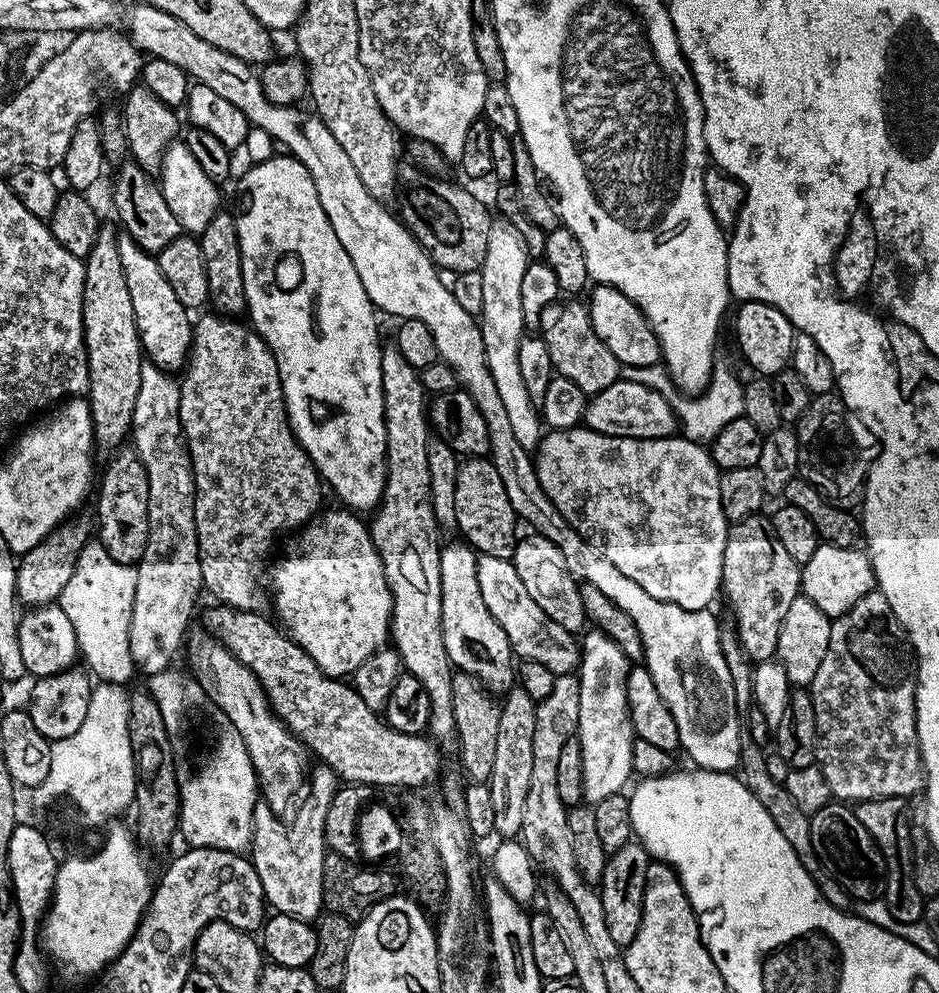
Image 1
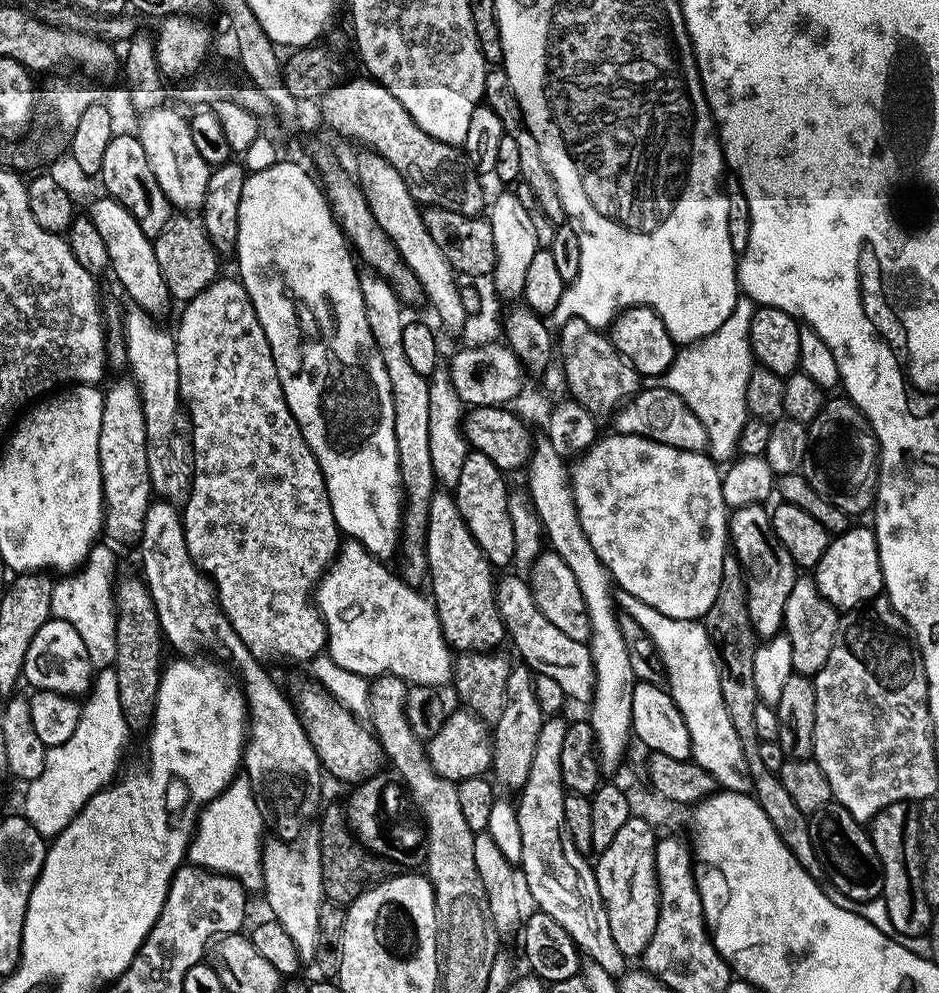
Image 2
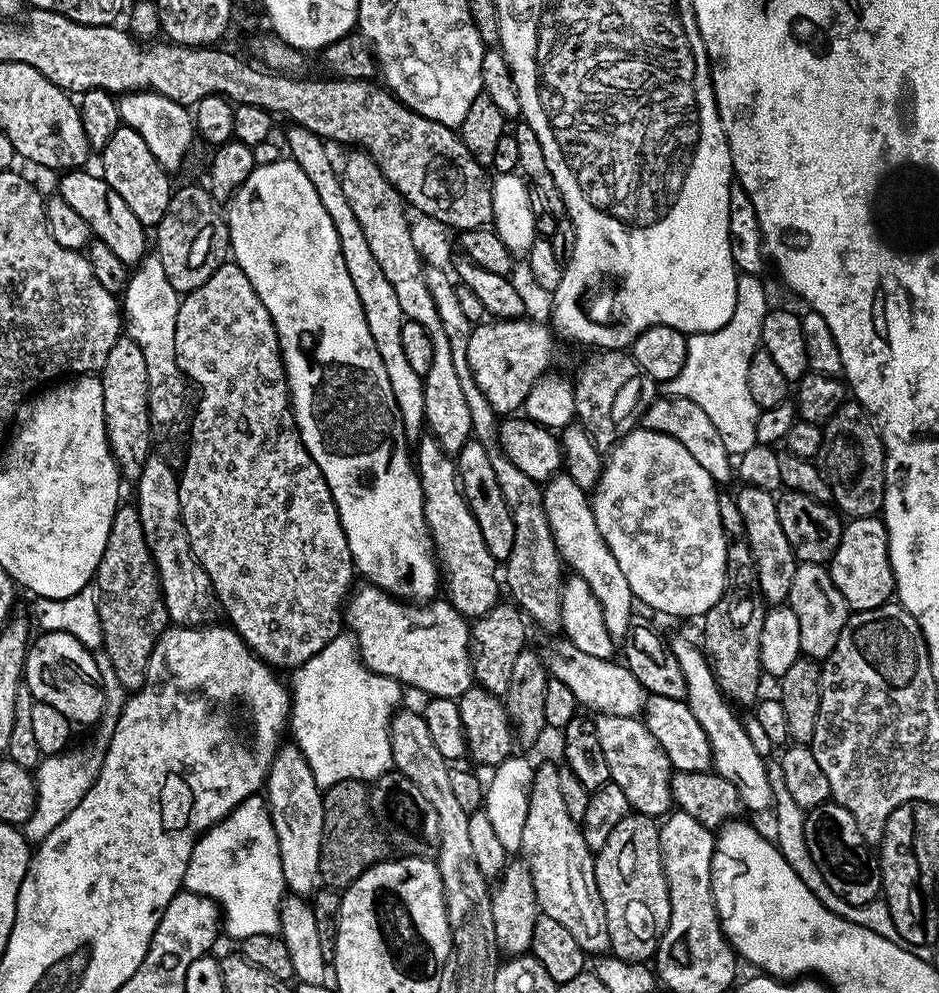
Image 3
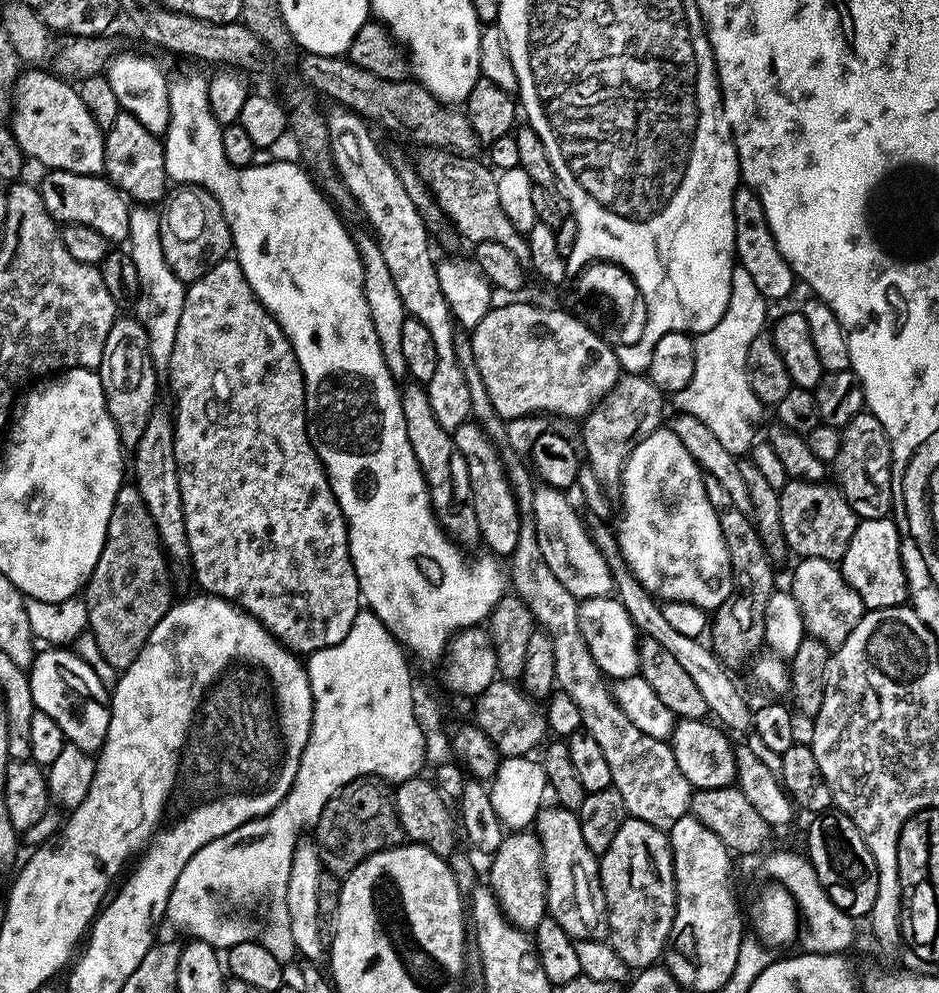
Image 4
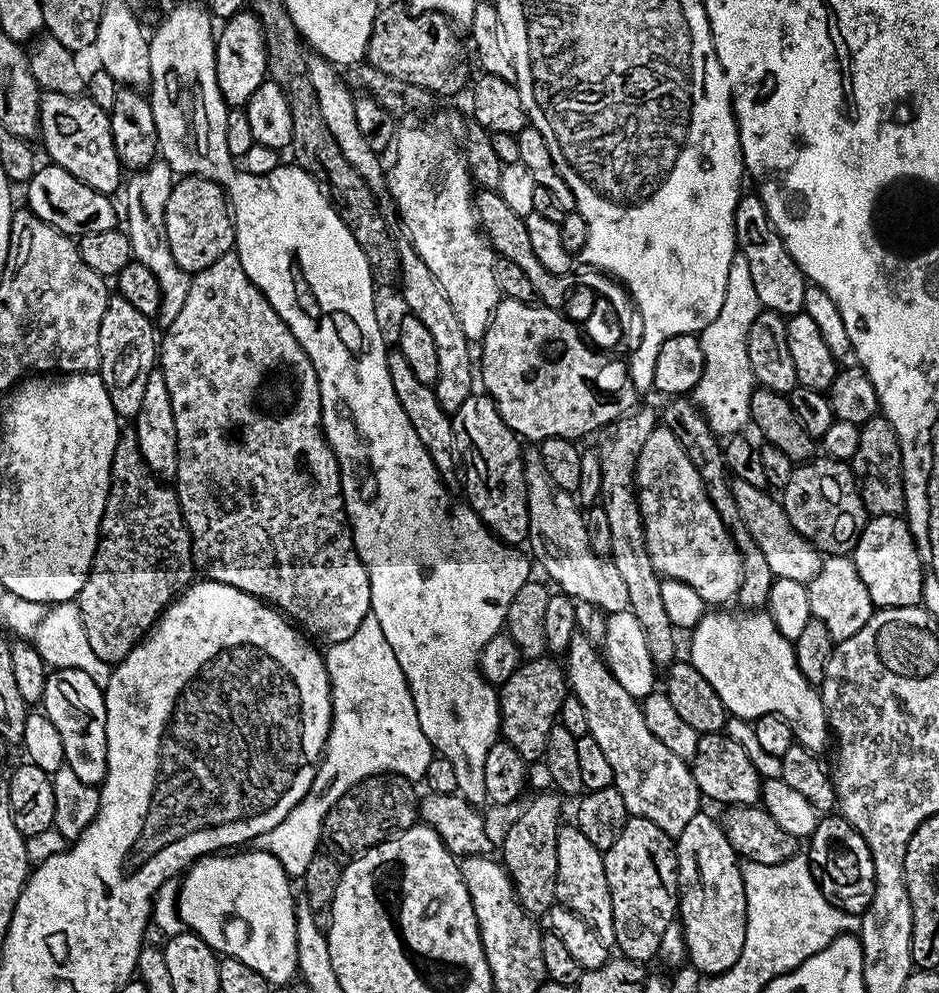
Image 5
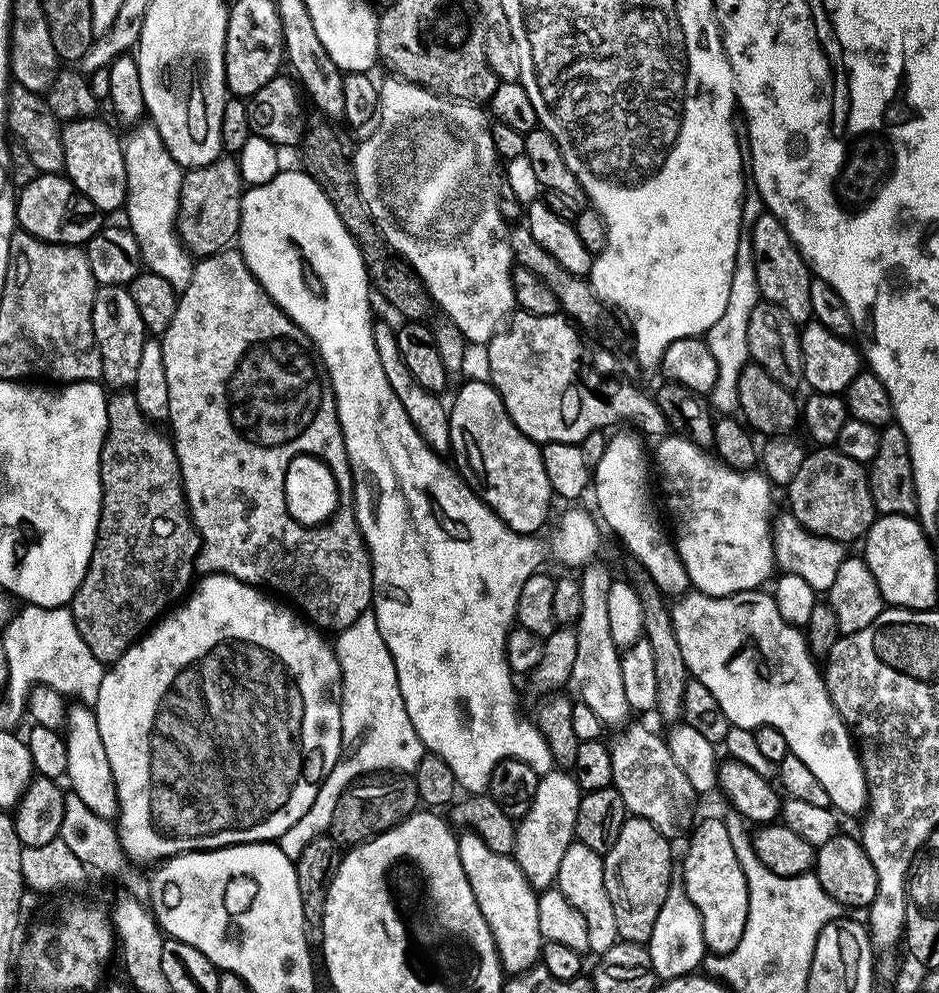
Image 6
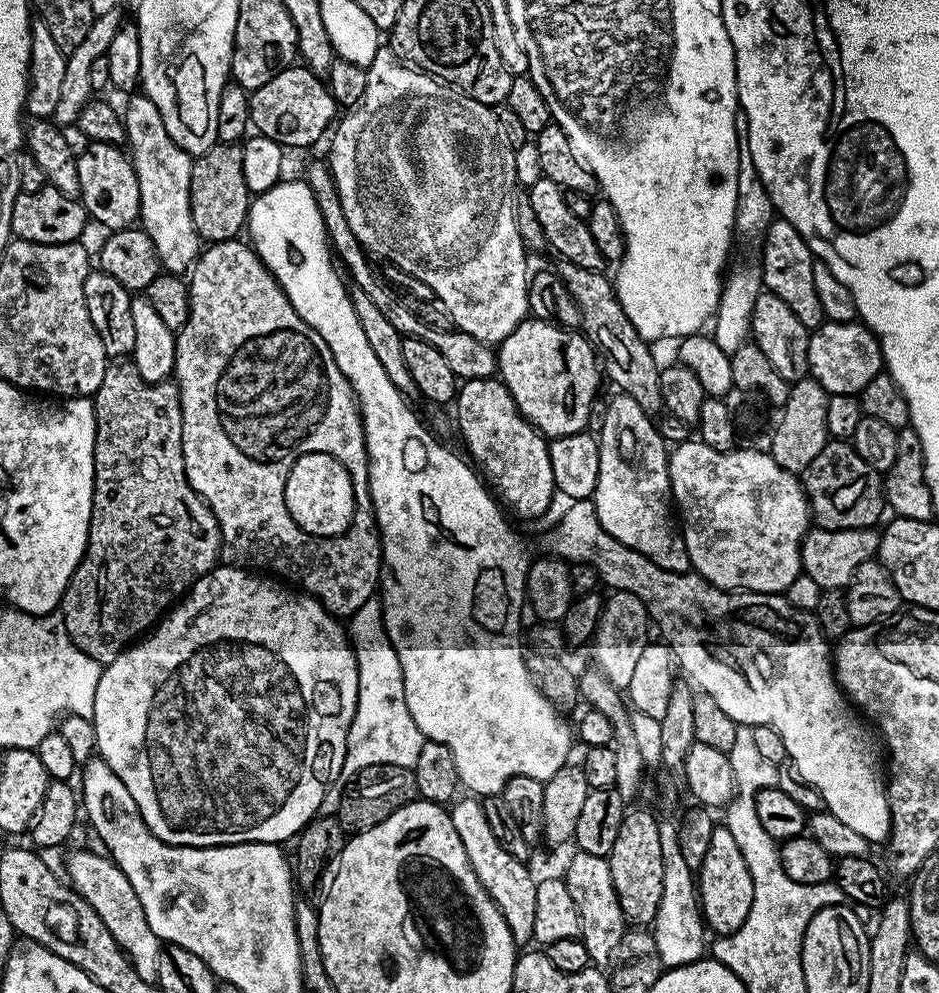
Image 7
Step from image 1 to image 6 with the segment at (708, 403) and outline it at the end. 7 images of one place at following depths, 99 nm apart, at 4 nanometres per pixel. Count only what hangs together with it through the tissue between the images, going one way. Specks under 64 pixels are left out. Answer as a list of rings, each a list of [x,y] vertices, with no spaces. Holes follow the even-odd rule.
[[[741,238],[734,258],[734,278],[730,278],[730,295],[726,301],[726,310],[722,310],[722,318],[710,326],[706,339],[710,346],[710,354],[714,354],[714,362],[718,362],[718,382],[714,382],[710,393],[710,404],[717,413],[732,414],[739,409],[738,374],[750,363],[746,334],[750,330],[750,314],[754,306],[762,299],[758,290],[758,274],[754,270],[754,254],[752,241]]]

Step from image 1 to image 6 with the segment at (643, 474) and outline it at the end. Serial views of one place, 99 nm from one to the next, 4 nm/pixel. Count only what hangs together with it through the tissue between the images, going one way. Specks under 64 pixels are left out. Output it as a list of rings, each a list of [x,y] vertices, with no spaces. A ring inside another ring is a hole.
[[[669,434],[657,444],[654,468],[660,471],[668,512],[676,523],[674,543],[686,566],[689,585],[707,596],[733,596],[767,585],[777,571],[772,545],[772,481],[760,470],[731,468],[682,436]]]

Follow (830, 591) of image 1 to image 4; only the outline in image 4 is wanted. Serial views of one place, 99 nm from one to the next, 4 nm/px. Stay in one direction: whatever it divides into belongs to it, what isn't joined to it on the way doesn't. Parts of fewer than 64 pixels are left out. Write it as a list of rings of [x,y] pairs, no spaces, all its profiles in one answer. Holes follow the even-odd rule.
[[[883,516],[873,520],[860,520],[854,530],[854,538],[850,538],[850,546],[846,546],[846,554],[838,562],[838,567],[846,583],[855,590],[858,598],[862,598],[865,609],[899,608],[909,603],[908,579],[902,562],[900,532],[896,529],[895,519]]]

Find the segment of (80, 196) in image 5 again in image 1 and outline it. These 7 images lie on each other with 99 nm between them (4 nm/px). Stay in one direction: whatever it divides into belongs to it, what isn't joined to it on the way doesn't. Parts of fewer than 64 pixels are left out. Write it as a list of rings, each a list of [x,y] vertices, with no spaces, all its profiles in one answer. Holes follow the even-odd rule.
[[[126,234],[118,239],[118,255],[122,258],[122,274],[126,274],[126,286],[130,289],[130,302],[134,306],[134,318],[140,335],[140,346],[151,363],[165,370],[183,369],[192,350],[193,321],[188,321],[189,309],[178,302],[170,282],[166,282],[153,253],[142,250]]]

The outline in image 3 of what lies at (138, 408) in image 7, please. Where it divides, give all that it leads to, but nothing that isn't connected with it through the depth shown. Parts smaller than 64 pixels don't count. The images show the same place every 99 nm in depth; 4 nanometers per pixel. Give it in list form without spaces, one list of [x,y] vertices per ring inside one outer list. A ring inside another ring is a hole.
[[[121,503],[116,509],[106,538],[106,550],[96,568],[94,588],[98,593],[96,602],[101,618],[102,651],[110,658],[114,674],[118,674],[118,682],[122,682],[125,693],[137,692],[148,676],[150,654],[170,621],[160,579],[146,546],[146,534],[142,534],[140,515],[131,503]]]

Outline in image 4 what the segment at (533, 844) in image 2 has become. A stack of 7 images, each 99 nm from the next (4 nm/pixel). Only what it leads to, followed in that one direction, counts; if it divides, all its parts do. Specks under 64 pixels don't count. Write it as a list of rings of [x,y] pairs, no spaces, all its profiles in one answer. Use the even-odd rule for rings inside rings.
[[[544,806],[538,812],[534,831],[542,842],[544,855],[544,873],[548,883],[548,903],[551,905],[551,919],[557,920],[567,927],[573,940],[604,940],[608,934],[608,926],[603,915],[596,912],[572,912],[568,904],[603,905],[604,893],[600,890],[600,877],[596,871],[598,857],[586,846],[582,838],[582,826],[579,815],[571,808]]]

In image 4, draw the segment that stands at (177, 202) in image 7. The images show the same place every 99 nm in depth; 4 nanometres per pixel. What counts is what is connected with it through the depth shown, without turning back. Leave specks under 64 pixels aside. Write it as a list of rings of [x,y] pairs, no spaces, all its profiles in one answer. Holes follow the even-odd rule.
[[[136,206],[128,213],[130,230],[126,241],[126,251],[132,257],[134,267],[138,269],[140,297],[134,305],[134,315],[140,325],[148,331],[150,358],[157,373],[167,373],[170,366],[170,354],[174,354],[174,338],[178,330],[178,318],[182,318],[184,309],[185,281],[178,279],[174,270],[162,254],[160,241],[160,212],[152,206]]]

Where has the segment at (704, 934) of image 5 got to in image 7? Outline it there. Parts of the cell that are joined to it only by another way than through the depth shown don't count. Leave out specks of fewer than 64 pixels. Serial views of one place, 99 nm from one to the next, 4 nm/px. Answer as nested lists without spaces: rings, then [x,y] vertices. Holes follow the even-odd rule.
[[[716,826],[710,836],[709,849],[698,871],[698,899],[703,921],[711,931],[712,928],[716,931],[717,937],[733,936],[742,922],[746,922],[746,914],[750,914],[750,906],[754,902],[754,882],[742,858],[742,850],[738,850],[738,842],[734,842],[734,834],[730,834],[727,826]]]

